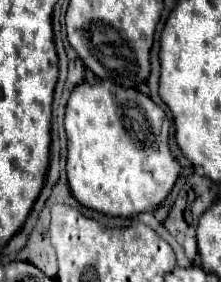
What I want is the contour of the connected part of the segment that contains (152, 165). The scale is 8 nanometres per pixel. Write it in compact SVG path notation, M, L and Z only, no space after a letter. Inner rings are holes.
M100 79L92 83L84 81L74 87L66 105L64 129L68 137L68 185L76 201L110 217L134 217L160 207L180 173L180 163L168 145L168 127L170 121L166 113L148 95L136 89L122 89Z

